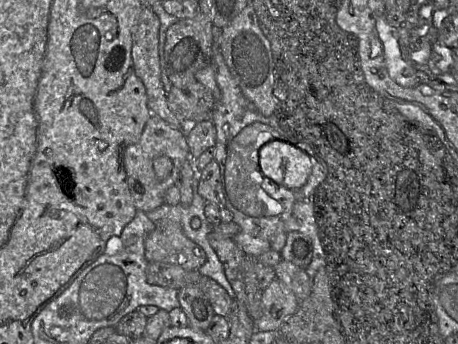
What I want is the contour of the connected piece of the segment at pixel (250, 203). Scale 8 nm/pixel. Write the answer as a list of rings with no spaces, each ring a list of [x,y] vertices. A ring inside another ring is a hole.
[[[215,26],[212,27],[214,54],[211,63],[215,69],[220,98],[214,103],[210,119],[216,129],[214,159],[220,169],[225,208],[232,213],[232,221],[240,226],[240,231],[233,240],[246,255],[257,259],[261,254],[271,249],[271,240],[275,235],[293,231],[303,233],[313,242],[313,259],[305,269],[308,275],[313,278],[317,271],[324,268],[326,264],[326,256],[314,213],[314,194],[328,175],[326,165],[308,143],[296,143],[294,145],[307,153],[313,162],[311,174],[302,188],[289,190],[263,174],[259,166],[260,148],[272,140],[283,139],[283,135],[280,131],[276,111],[273,115],[265,117],[243,95],[220,51],[221,30]]]

